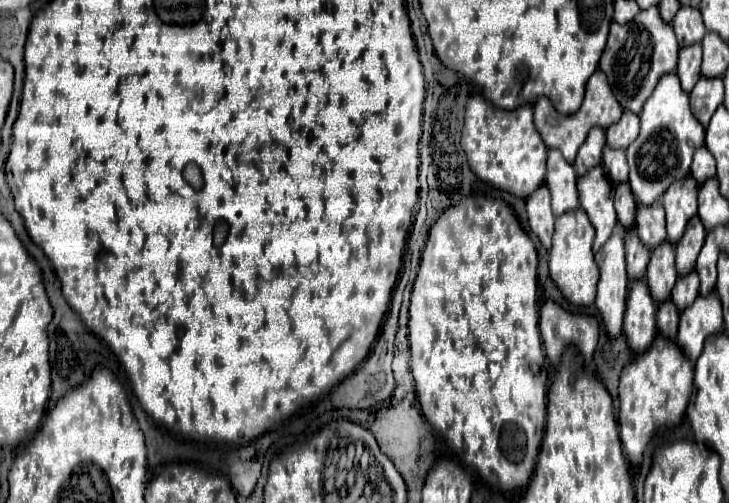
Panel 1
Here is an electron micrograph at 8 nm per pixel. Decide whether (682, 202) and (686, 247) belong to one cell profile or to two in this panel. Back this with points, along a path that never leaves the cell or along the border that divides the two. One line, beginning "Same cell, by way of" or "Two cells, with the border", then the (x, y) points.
Two cells, with the border (675, 244), (682, 238), (690, 219), (697, 214)

